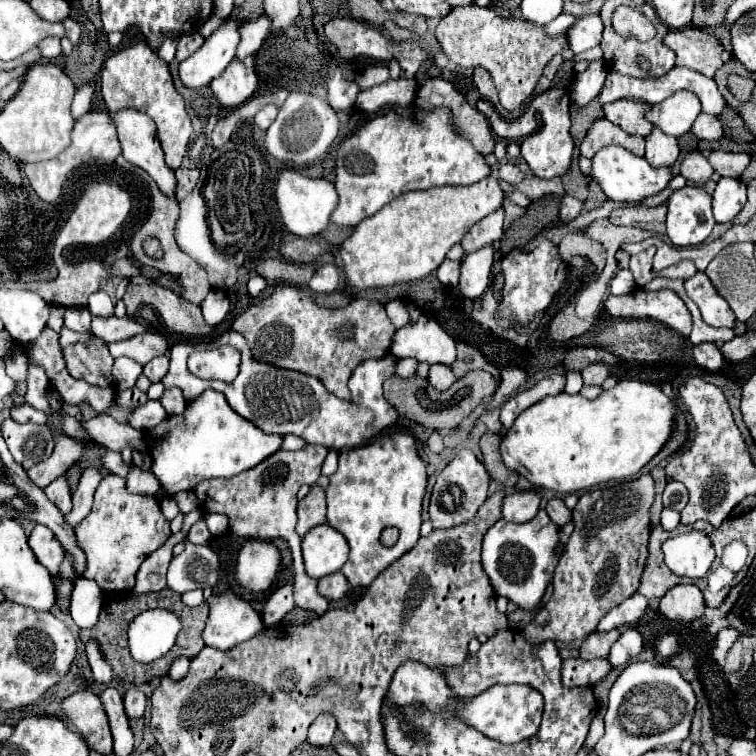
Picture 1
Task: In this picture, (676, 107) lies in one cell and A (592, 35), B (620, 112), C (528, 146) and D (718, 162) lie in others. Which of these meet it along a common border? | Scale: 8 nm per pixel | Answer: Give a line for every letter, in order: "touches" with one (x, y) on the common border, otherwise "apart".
A: apart
B: touches (646, 118)
C: apart
D: apart

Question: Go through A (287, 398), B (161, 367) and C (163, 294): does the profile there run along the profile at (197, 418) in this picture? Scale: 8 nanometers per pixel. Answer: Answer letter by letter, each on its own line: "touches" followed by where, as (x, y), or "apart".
A: touches (234, 410)
B: apart
C: apart

